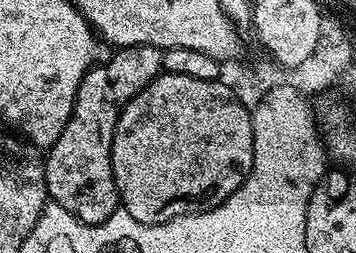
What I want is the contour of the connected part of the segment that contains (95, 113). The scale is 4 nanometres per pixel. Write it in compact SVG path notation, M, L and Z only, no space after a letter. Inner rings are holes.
M126 45L117 48L108 60L89 69L76 92L74 107L62 135L47 150L44 163L48 196L66 207L82 223L97 225L120 205L112 174L112 140L120 112L126 102L141 93L164 67L164 54L153 45Z

